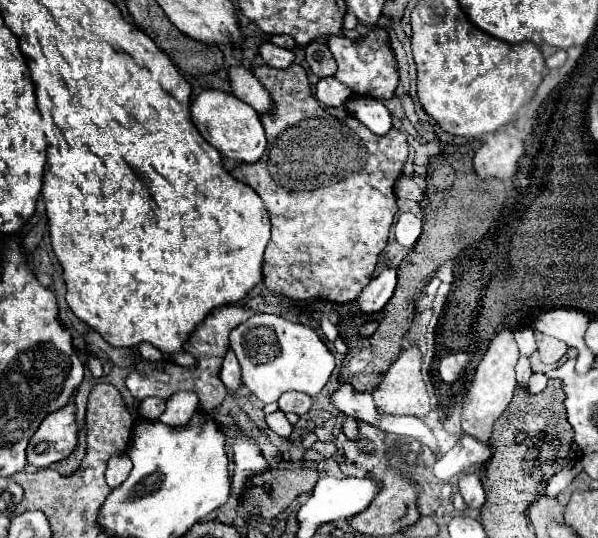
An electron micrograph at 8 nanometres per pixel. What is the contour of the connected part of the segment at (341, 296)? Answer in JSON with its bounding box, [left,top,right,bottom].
[231,63,407,303]

